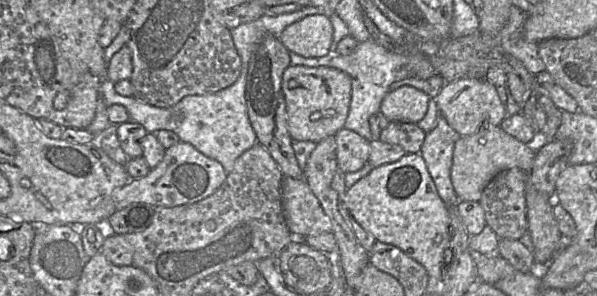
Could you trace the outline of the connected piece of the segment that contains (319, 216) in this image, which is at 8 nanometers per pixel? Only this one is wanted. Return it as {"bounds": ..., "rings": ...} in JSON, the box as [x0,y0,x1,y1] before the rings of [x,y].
{"bounds":[282,177,332,237],"rings":[[[284,177],[282,201],[288,228],[294,237],[332,232],[329,216],[304,178]]]}

